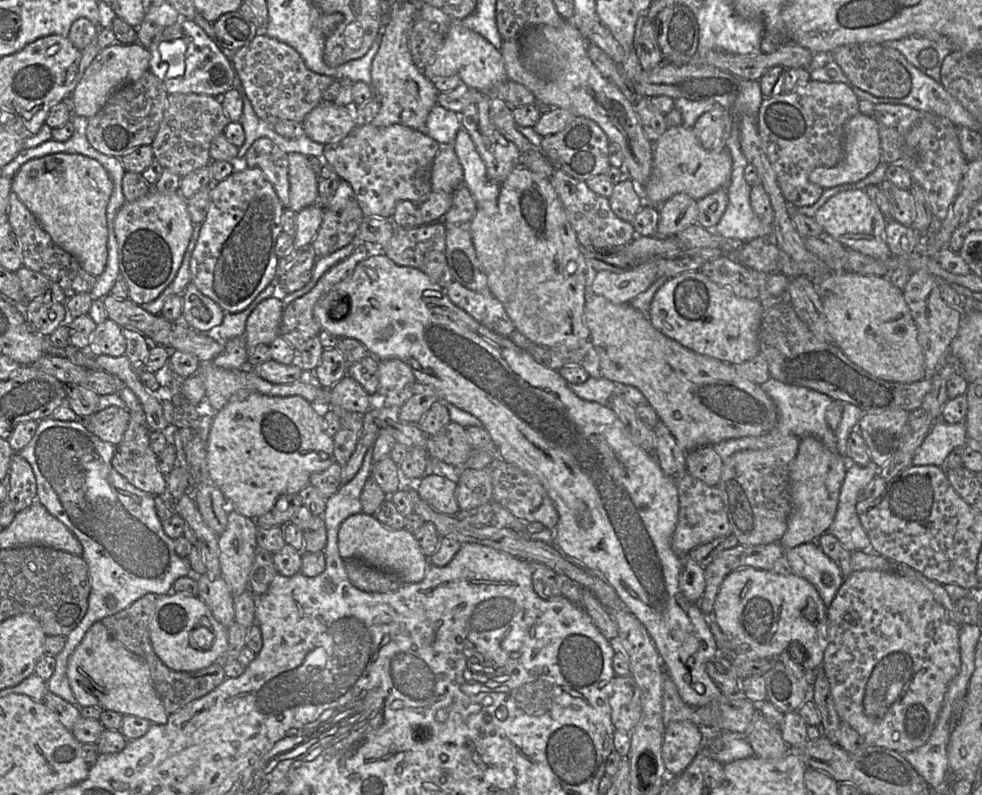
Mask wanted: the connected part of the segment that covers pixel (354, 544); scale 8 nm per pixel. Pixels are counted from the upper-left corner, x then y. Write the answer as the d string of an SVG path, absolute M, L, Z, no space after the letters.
M358 513L349 516L338 534L338 548L344 560L358 559L378 570L395 574L403 584L421 582L430 566L414 535L408 530L392 530L383 526L374 515Z

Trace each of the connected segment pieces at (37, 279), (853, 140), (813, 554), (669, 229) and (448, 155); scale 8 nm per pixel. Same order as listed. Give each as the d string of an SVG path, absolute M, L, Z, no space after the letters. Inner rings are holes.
M23 265L15 273L26 302L36 297L47 297L56 302L66 302L67 298L61 287L43 274Z
M858 113L850 118L844 127L843 160L835 167L818 167L809 174L809 181L823 189L842 184L852 184L870 174L882 161L878 125L873 116Z
M817 541L787 548L785 557L793 574L811 583L826 608L829 607L845 578L839 567L822 551ZM824 573L832 575L831 585L822 582Z
M679 193L659 207L656 237L674 236L691 225L698 224L697 201L684 193Z
M453 144L440 145L432 165L432 190L452 195L463 184L464 173Z

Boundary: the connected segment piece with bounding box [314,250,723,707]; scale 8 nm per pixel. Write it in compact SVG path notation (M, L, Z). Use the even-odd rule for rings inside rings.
M374 250L365 260L356 265L349 277L337 283L326 293L316 303L314 316L322 330L326 330L338 338L353 338L360 341L365 345L370 355L376 359L397 358L402 360L410 366L417 382L430 386L436 392L440 401L453 404L479 419L497 448L498 457L536 477L544 486L559 516L555 528L554 545L565 555L575 558L587 568L596 571L615 589L624 602L626 609L634 614L645 626L661 658L663 667L675 683L682 700L690 706L702 707L712 702L718 702L721 699L723 693L706 671L706 664L718 653L718 647L711 632L708 617L699 609L696 603L688 602L678 588L681 557L672 548L672 536L678 521L679 510L676 480L662 471L654 455L646 452L633 442L624 424L608 404L599 404L578 397L559 371L543 366L525 349L517 346L509 337L501 336L477 322L467 312L456 306L449 299L446 289L431 280L423 271L410 266L398 265L380 250ZM585 507L589 509L592 517L592 525L588 528L581 526L578 522L578 513Z

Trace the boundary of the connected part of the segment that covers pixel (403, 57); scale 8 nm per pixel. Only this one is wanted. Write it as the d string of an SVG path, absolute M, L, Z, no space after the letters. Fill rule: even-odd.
M414 2L393 4L391 21L372 61L370 86L379 110L370 124L379 127L402 124L424 131L427 116L437 104L439 92L433 81L426 78L423 70L414 64L408 47L409 33L417 18L418 5Z

